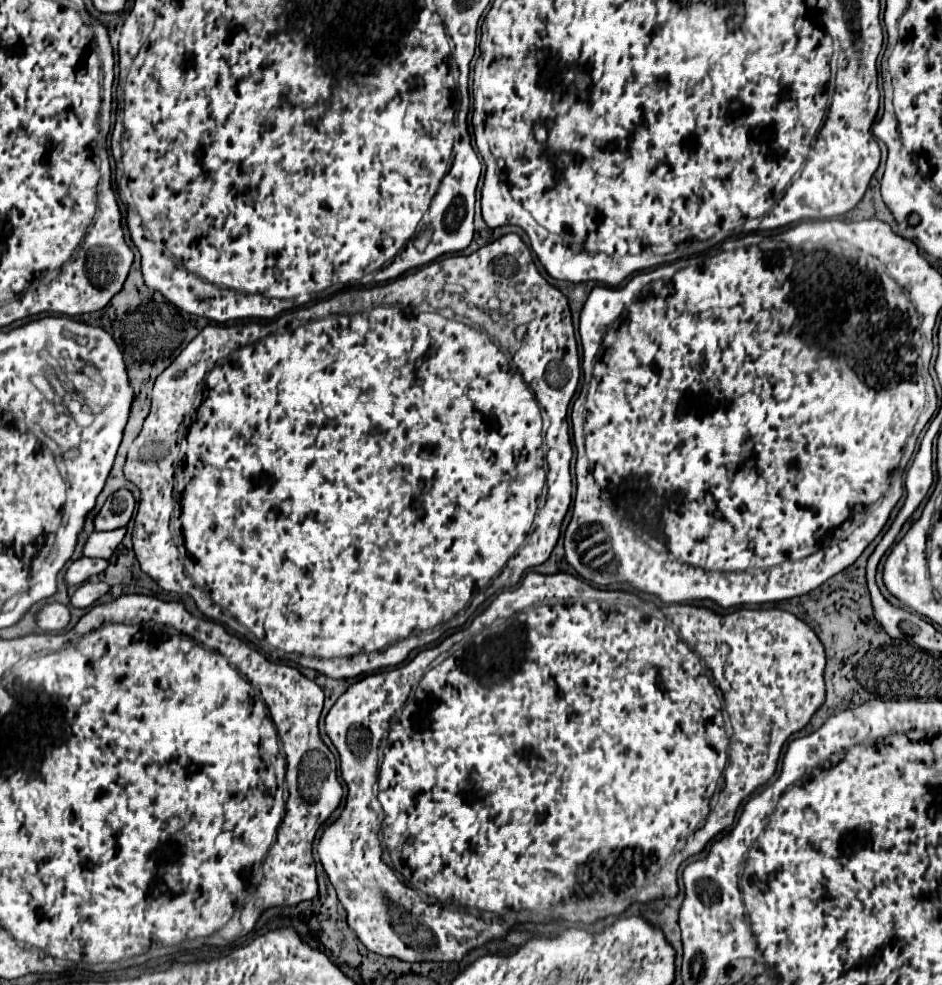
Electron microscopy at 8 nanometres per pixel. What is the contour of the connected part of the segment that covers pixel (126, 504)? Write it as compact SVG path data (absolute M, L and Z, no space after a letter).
M115 492L105 500L99 514L93 518L95 530L117 530L127 526L135 510L135 498L131 492Z

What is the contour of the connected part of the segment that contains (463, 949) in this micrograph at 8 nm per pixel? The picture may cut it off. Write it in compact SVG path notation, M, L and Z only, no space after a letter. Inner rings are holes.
M529 572L515 590L501 592L493 600L493 604L479 618L475 618L471 628L475 630L479 628L479 630L475 634L457 632L451 638L447 638L443 644L429 650L421 650L409 664L403 664L385 672L375 672L357 680L333 704L333 708L325 718L327 734L341 756L341 774L349 792L339 820L329 828L325 828L321 842L317 846L317 852L333 888L337 890L339 902L347 912L349 928L357 934L359 942L367 950L385 958L397 958L403 962L461 962L471 950L491 940L501 940L515 924L521 924L521 922L545 924L545 922L567 920L573 924L593 924L597 920L603 920L605 916L623 914L635 902L651 902L665 896L675 898L679 894L677 868L681 866L681 862L693 854L699 854L711 838L715 838L725 826L733 824L735 812L741 806L741 802L747 796L751 796L759 786L767 784L769 778L775 774L779 754L787 738L797 730L805 728L813 718L813 714L825 702L823 644L803 620L779 608L769 608L769 610L737 608L721 616L705 606L671 604L671 606L659 607L649 600L641 599L636 592L595 588L585 580L567 572L557 572L557 574ZM451 646L453 646L453 652L449 654L449 658L445 658L439 666L427 672L427 666L441 652L447 652ZM717 691L722 691L723 702L727 702L727 712L733 724L731 748L729 748L729 736L725 732L725 722L723 722L723 702L717 696ZM385 734L387 734L387 740L383 746L383 764L379 766L377 752ZM723 770L725 770L725 786L717 806L713 808L713 816L709 816L711 798L717 790ZM575 896L579 896L579 916L557 916L555 910L561 910L567 914L569 906L571 908L575 906L577 902L573 900Z

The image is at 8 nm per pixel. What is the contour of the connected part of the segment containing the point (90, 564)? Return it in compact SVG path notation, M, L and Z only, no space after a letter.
M79 558L65 572L63 580L67 586L79 586L91 578L95 578L101 570L105 570L107 560L103 558Z

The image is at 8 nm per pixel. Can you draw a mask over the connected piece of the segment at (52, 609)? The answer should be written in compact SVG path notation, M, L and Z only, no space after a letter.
M47 602L41 606L41 610L35 614L37 626L45 632L57 632L63 630L69 622L69 610L65 604L59 602Z

